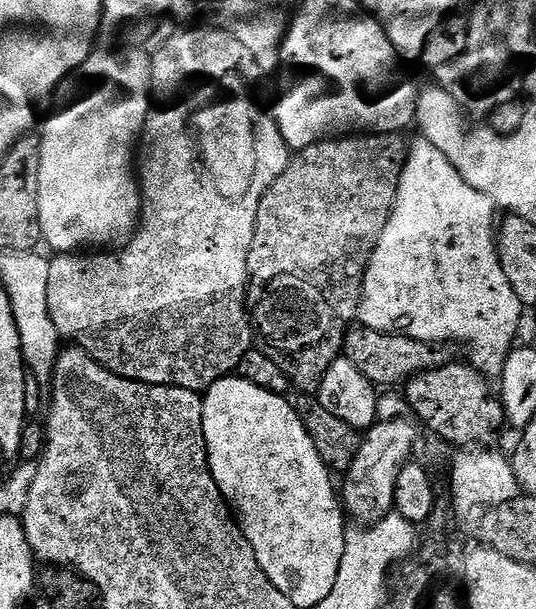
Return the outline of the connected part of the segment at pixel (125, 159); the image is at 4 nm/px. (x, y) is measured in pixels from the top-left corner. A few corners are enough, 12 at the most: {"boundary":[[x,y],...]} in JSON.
{"boundary":[[94,50],[40,128],[53,253],[120,249],[141,222],[144,50]]}

